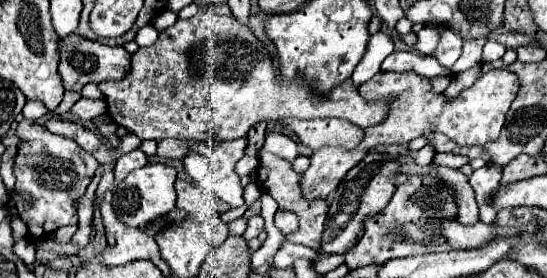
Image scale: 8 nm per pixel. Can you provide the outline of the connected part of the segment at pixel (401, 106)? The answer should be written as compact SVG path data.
M491 68L457 98L447 98L431 88L431 80L417 72L379 72L359 88L365 100L393 98L389 118L383 124L365 130L365 146L409 144L423 134L441 132L459 146L477 146L495 140L503 128L505 114L517 96L519 78L507 68Z

